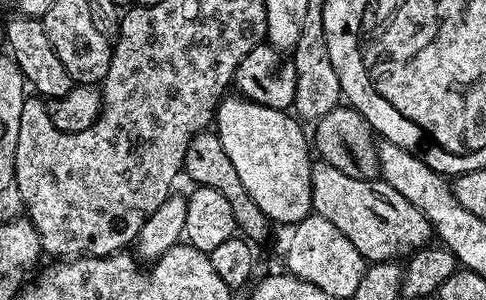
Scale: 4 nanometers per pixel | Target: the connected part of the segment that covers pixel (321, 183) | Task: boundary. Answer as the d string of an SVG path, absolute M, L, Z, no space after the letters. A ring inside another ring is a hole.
M322 161L311 165L311 205L314 214L325 217L325 221L333 221L345 237L361 253L365 261L386 263L410 256L412 251L426 247L432 242L433 232L427 218L393 185L383 182L382 178L358 179L341 173L341 169L333 169L333 165Z

